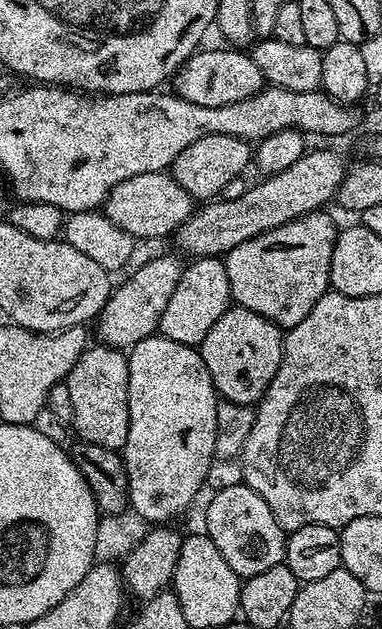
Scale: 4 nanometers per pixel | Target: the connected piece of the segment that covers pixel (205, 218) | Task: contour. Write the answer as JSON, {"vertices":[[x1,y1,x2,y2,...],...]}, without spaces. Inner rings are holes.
{"vertices":[[311,148,288,171,269,174,259,185,251,184,240,195,240,199,211,199,199,204,191,213,189,219,177,229,176,239,178,245,183,249,183,254,190,253,191,258,195,257,222,257,230,253,239,245,264,231,272,231,289,221,295,221,306,213,316,213,327,208,329,201,333,202,338,196,338,189,342,186,348,170,348,161,345,161,334,149]]}

